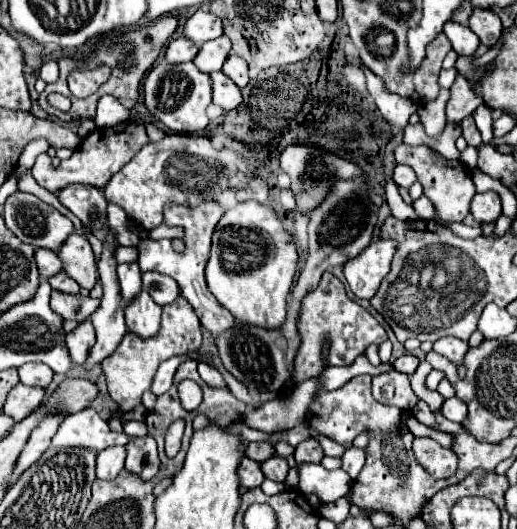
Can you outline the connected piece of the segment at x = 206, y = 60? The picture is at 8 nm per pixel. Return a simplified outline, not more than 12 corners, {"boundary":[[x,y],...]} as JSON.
{"boundary":[[229,38],[205,42],[193,62],[203,72],[223,68]]}

